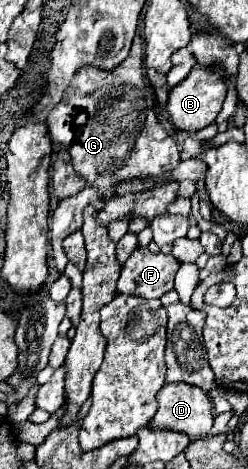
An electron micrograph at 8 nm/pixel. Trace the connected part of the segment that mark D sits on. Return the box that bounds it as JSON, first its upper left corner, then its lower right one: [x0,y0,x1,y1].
[146,383,216,439]

